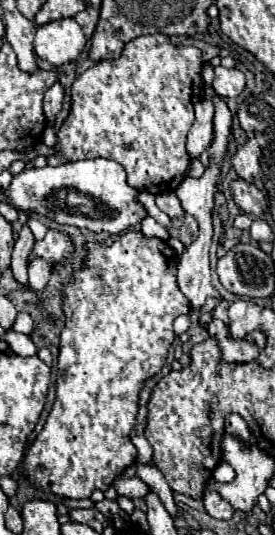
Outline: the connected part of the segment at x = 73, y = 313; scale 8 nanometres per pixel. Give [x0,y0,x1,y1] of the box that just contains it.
[24,230,192,500]

